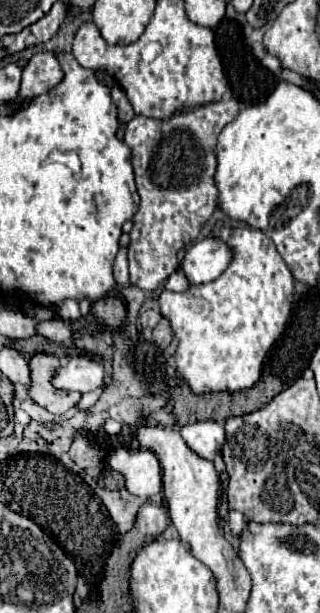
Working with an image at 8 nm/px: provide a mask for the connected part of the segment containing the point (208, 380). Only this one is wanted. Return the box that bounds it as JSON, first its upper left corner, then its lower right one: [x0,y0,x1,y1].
[160,224,294,394]

